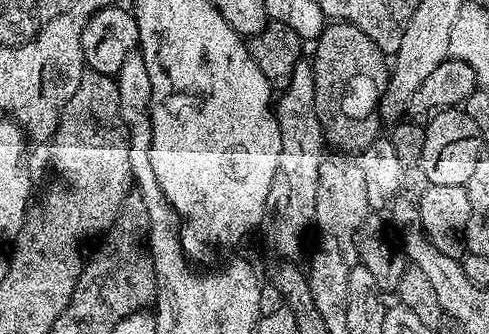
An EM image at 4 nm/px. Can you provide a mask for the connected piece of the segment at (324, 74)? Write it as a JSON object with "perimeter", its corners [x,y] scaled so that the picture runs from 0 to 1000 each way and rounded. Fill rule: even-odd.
{"perimeter":[[[693,60],[677,63],[644,117],[638,213],[642,216],[642,323],[650,335],[654,380],[663,398],[665,428],[681,452],[714,467],[734,464],[738,449],[757,443],[769,413],[779,410],[781,356],[777,302],[793,260],[798,192],[791,174],[748,99],[728,75]]]}

